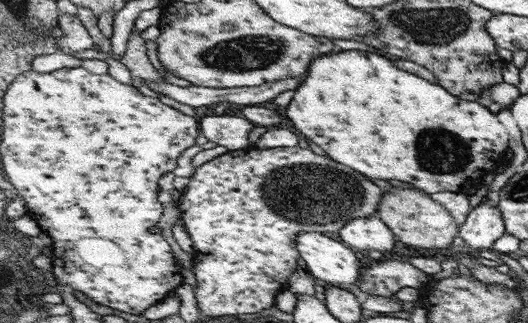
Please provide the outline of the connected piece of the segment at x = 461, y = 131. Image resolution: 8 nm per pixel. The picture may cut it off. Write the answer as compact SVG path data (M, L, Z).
M343 50L338 53L329 52L311 60L311 65L307 68L303 82L294 90L291 102L286 106L285 116L291 120L291 124L301 134L310 141L321 147L327 153L326 157L334 159L336 162L349 166L357 170L362 176L365 175L375 180L399 180L413 188L420 189L427 194L437 192L455 192L470 193L475 189L475 184L481 184L481 178L489 174L489 170L497 168L497 160L503 156L505 148L510 146L510 136L507 136L507 130L497 114L491 114L485 106L477 104L477 101L467 101L466 99L457 98L446 88L433 83L429 79L420 75L411 74L411 71L403 70L395 66L391 58L388 59L377 53L365 52L361 50Z

